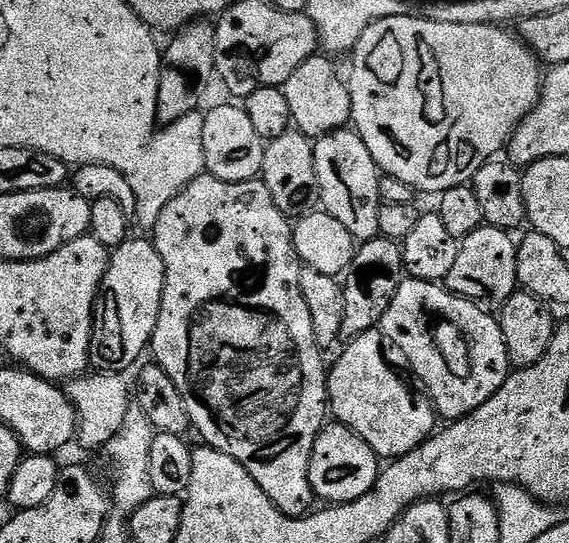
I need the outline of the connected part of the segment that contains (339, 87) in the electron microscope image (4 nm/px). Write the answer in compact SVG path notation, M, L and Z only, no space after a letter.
M313 54L302 66L295 69L294 74L282 86L290 107L291 124L313 141L317 137L345 128L352 118L352 100L348 86L341 78L338 79L330 61L332 59L321 55L323 54Z

